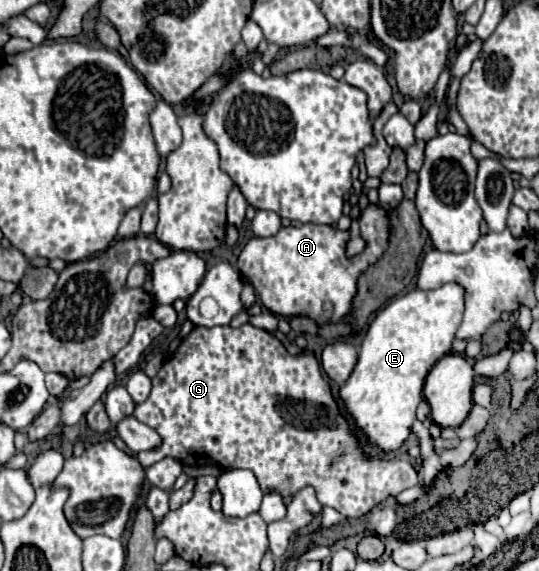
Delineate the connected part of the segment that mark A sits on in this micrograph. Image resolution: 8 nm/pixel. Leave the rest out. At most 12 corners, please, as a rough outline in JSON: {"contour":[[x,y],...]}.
{"contour":[[380,205],[350,231],[282,227],[238,269],[278,317],[318,327],[352,313],[358,277],[388,249]]}

